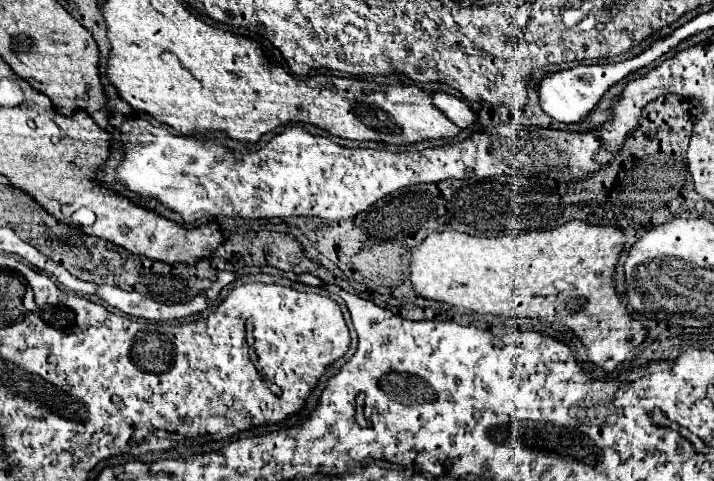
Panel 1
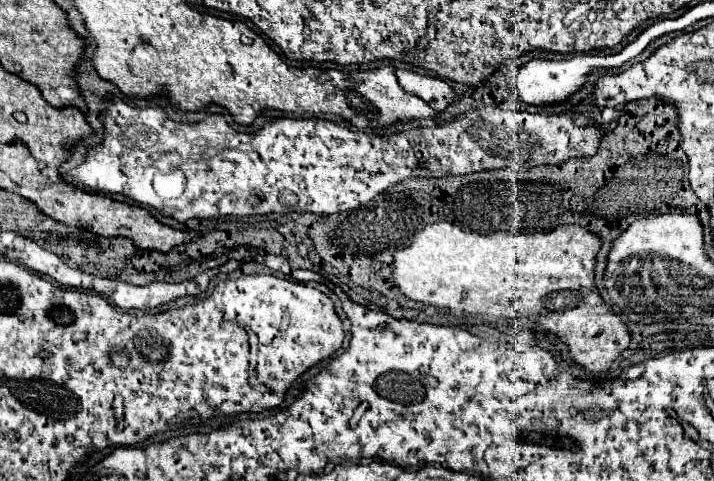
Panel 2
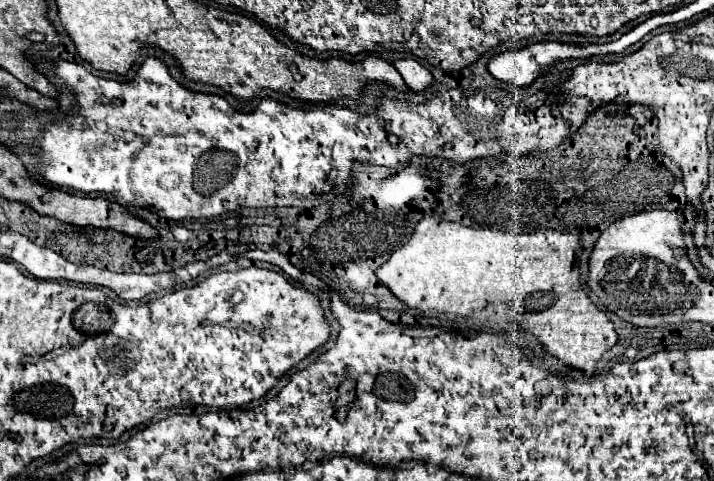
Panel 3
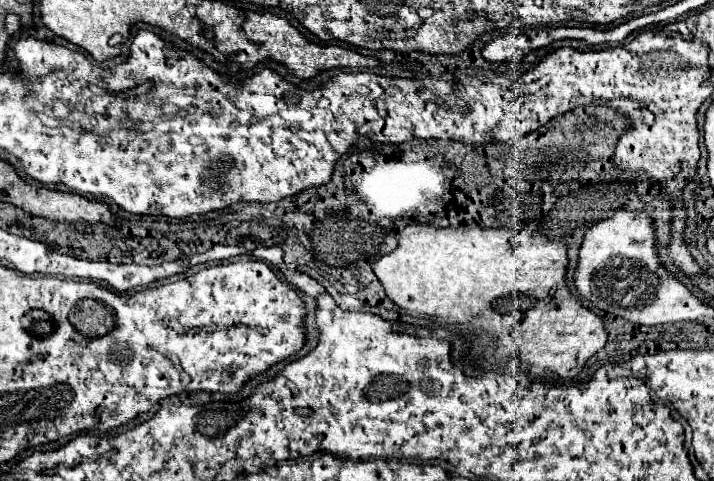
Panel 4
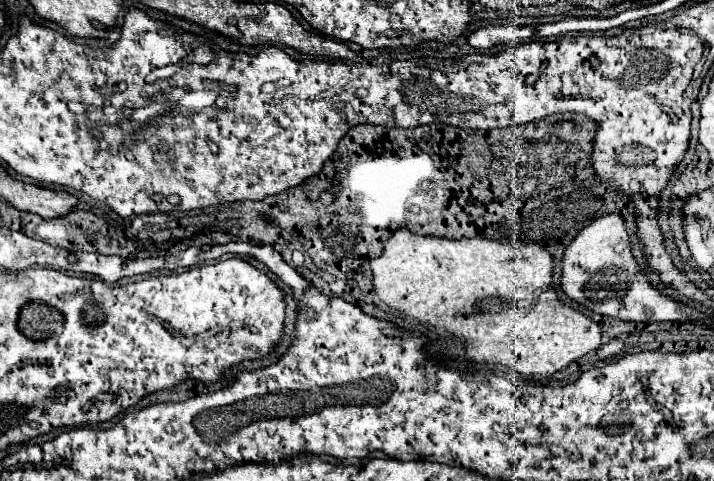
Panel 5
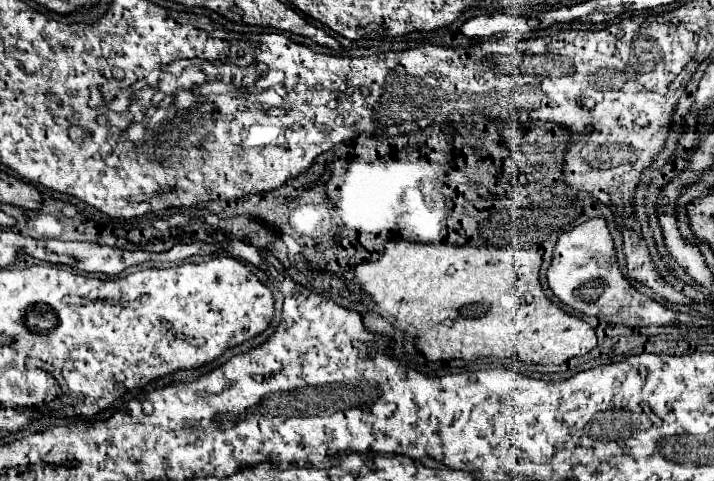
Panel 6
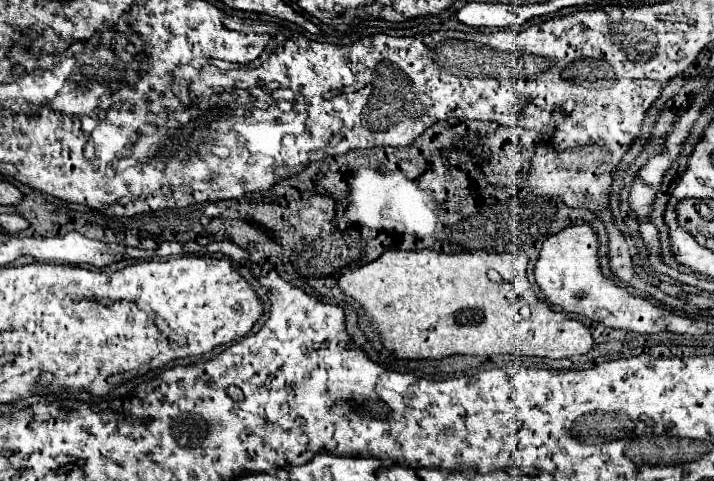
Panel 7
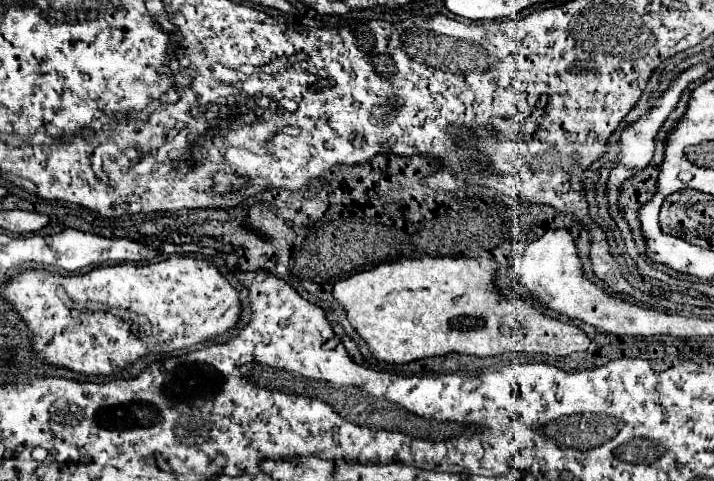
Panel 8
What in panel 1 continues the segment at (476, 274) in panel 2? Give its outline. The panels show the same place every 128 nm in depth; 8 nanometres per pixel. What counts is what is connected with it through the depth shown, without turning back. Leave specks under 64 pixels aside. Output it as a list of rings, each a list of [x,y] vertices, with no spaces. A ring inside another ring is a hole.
[[[580,220],[566,222],[544,232],[524,232],[496,238],[478,238],[464,232],[436,232],[430,234],[416,250],[412,250],[410,280],[420,296],[462,306],[472,312],[508,318],[536,316],[544,322],[564,324],[588,348],[590,360],[605,371],[612,372],[648,336],[644,324],[628,314],[626,304],[616,292],[614,274],[618,258],[624,252],[624,244],[626,236],[620,228],[586,224]]]

